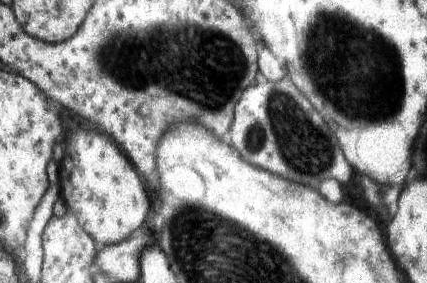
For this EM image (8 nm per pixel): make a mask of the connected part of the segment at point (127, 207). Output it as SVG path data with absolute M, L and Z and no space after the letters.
M88 127L75 130L64 144L68 144L68 149L60 162L59 176L60 193L66 207L77 214L86 233L97 241L98 249L128 240L134 231L142 227L150 209L150 201L138 173L110 139Z

